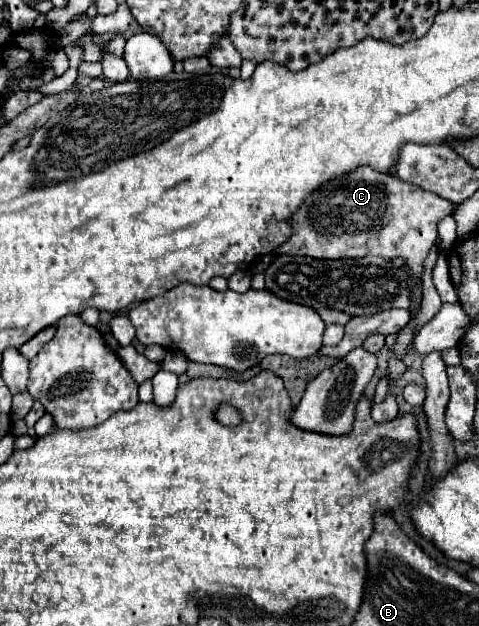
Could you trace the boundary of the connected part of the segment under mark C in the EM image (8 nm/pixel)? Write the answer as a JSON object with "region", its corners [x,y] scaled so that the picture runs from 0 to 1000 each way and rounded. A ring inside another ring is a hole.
{"region":[[[754,265],[712,284],[678,291],[633,319],[628,332],[608,345],[608,380],[578,396],[578,406],[628,406],[662,415],[754,412],[766,406],[800,412],[841,409],[850,412],[858,444],[871,450],[879,447],[883,415],[908,390],[912,355],[937,345],[942,335],[946,326],[908,307],[829,288],[820,278]]]}

